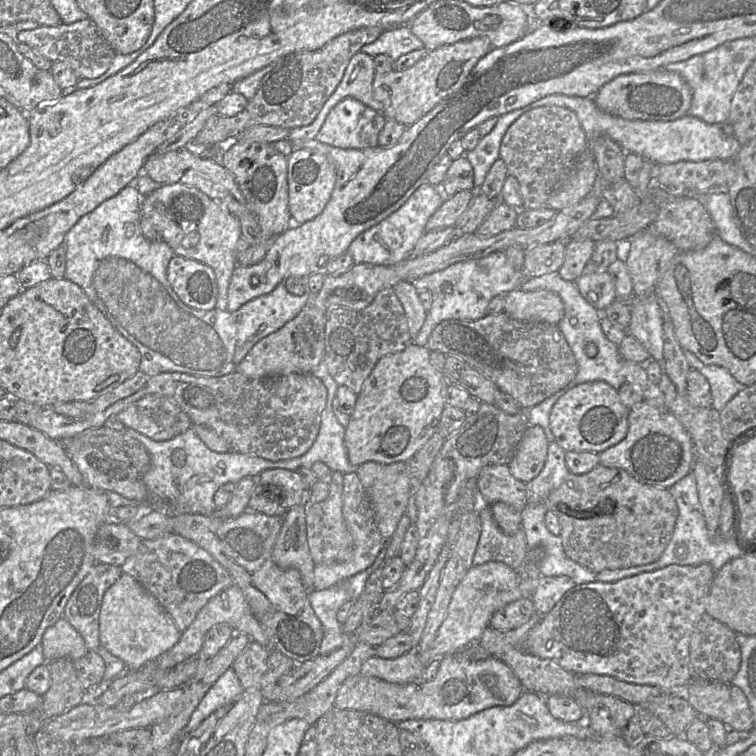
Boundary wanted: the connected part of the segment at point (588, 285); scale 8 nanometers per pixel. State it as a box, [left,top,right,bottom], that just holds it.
[575,271,616,312]

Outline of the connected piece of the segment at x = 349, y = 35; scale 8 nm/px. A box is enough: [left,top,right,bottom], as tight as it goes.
[192,27,382,145]

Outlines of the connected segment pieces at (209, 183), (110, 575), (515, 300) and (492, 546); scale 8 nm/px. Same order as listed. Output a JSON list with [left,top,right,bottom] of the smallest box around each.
[[142,147,251,216],[63,563,122,651],[503,288,564,325],[473,504,528,571]]

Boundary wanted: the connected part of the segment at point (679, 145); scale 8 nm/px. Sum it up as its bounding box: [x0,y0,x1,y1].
[464,94,741,164]

